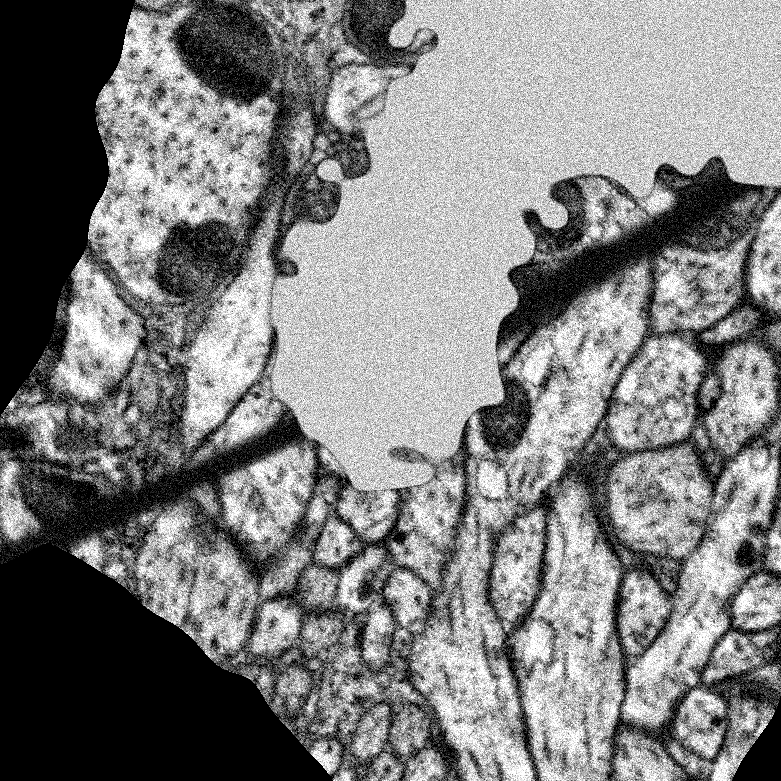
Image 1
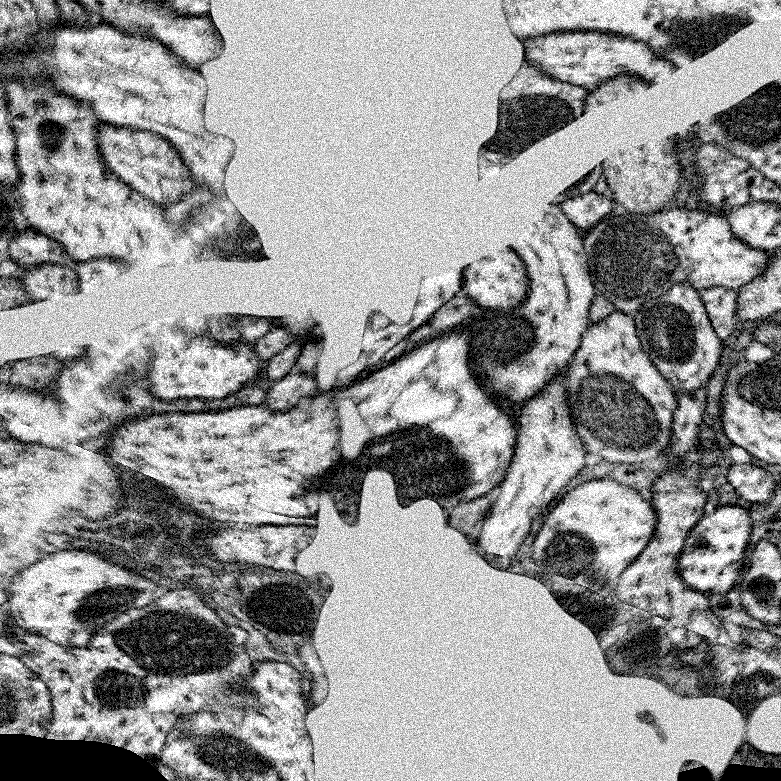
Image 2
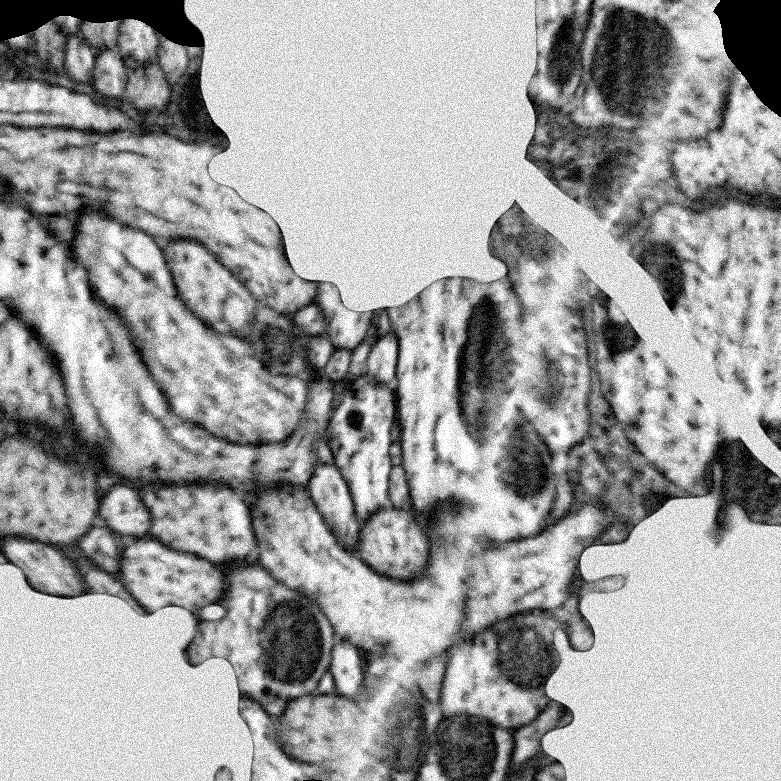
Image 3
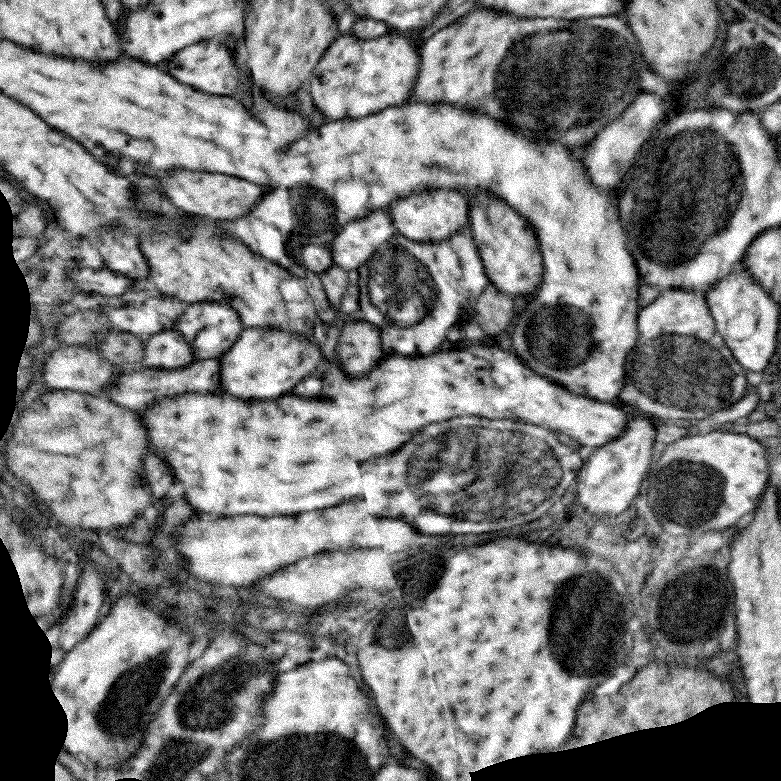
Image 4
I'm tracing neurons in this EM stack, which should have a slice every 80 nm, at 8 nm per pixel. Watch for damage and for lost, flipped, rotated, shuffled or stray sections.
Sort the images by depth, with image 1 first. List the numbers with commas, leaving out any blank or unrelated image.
1, 4, 2, 3

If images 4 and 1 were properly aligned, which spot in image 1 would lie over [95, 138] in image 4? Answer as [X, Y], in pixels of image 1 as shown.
[530, 694]

